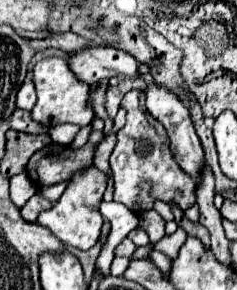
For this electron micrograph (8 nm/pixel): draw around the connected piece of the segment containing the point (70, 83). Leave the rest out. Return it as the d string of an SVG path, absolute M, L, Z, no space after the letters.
M50 57L40 61L34 67L34 85L38 91L38 101L32 109L32 119L52 127L52 125L60 125L60 123L76 123L80 127L88 125L94 119L94 111L88 105L88 97L90 97L90 87L82 81L78 81L74 77L74 73L70 73L70 67L64 59L60 57Z

